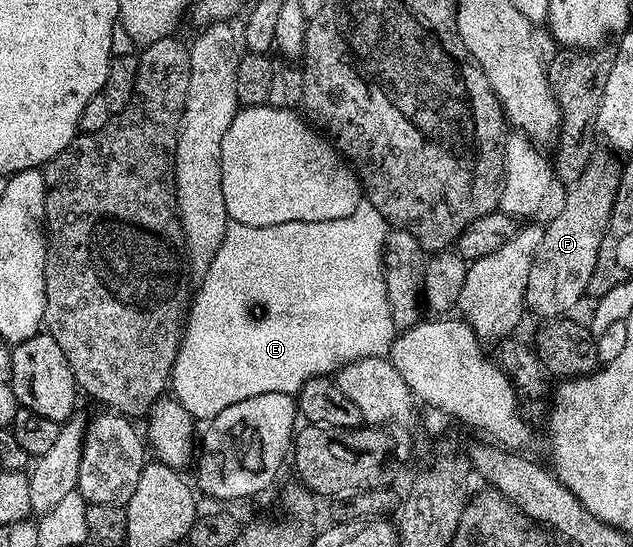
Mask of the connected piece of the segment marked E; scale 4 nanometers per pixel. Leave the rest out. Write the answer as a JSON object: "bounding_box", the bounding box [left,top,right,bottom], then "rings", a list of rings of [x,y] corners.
{"bounding_box":[169,202,396,422],"rings":[[[364,202],[348,218],[336,218],[328,222],[280,222],[276,226],[244,226],[233,222],[227,223],[224,242],[220,242],[220,250],[216,250],[216,258],[212,258],[212,266],[208,266],[208,274],[197,285],[196,295],[188,308],[188,317],[184,322],[182,344],[176,354],[174,371],[170,377],[169,387],[173,399],[182,403],[184,410],[198,422],[209,422],[220,414],[220,410],[228,410],[232,402],[244,402],[244,398],[252,398],[256,394],[272,394],[273,392],[298,393],[308,382],[317,376],[330,376],[337,373],[345,364],[360,358],[373,356],[389,357],[390,348],[394,345],[396,329],[392,322],[392,310],[388,306],[388,290],[382,273],[382,251],[386,245],[388,225],[386,219],[369,202]]]}

